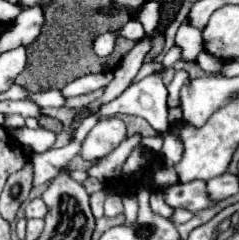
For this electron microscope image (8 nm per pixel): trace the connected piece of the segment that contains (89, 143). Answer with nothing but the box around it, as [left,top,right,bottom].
[79,118,127,162]

